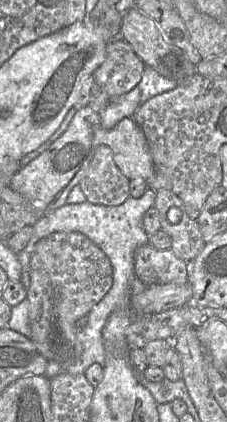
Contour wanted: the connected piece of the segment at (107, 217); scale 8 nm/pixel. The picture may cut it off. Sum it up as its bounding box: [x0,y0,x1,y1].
[17,188,156,378]

